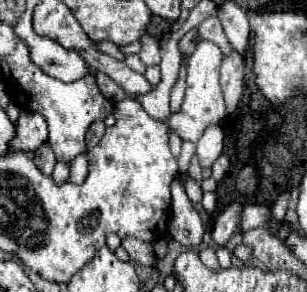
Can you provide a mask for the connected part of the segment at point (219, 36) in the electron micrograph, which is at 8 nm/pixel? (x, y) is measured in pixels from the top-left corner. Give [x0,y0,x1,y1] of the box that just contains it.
[196,17,232,55]

